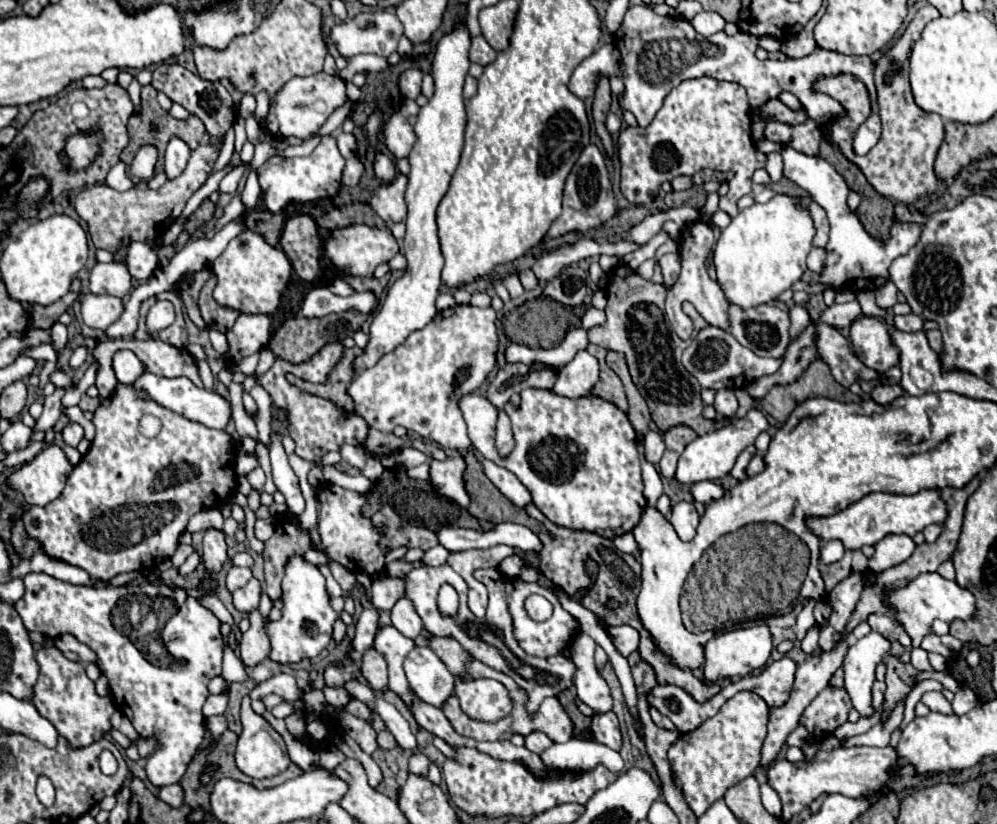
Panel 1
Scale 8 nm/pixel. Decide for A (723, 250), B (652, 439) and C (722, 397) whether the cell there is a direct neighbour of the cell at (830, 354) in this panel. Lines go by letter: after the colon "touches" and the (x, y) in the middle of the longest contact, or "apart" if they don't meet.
A: apart
B: apart
C: apart

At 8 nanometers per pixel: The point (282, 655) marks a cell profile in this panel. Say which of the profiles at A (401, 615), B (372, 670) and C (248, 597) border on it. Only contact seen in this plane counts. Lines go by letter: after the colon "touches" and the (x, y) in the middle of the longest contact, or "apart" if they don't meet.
A: apart
B: apart
C: apart

